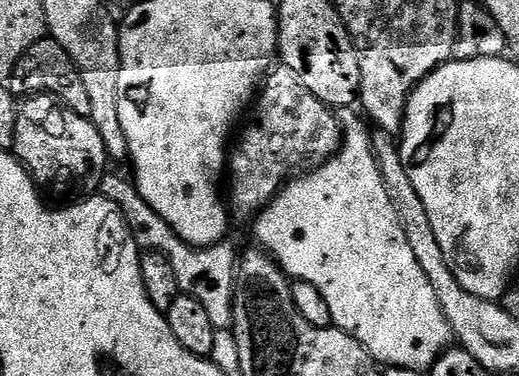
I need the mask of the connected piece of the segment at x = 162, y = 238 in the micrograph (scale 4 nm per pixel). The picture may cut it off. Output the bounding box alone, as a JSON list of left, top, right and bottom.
[100,174,238,332]

